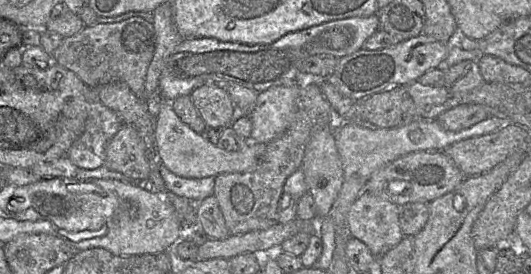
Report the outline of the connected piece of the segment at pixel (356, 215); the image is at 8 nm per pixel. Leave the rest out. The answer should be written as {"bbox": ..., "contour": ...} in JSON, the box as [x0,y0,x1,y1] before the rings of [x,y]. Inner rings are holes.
{"bbox":[347,191,401,257],"contour":[[[363,191],[347,214],[351,237],[363,242],[373,256],[380,257],[401,242],[400,207]]]}

